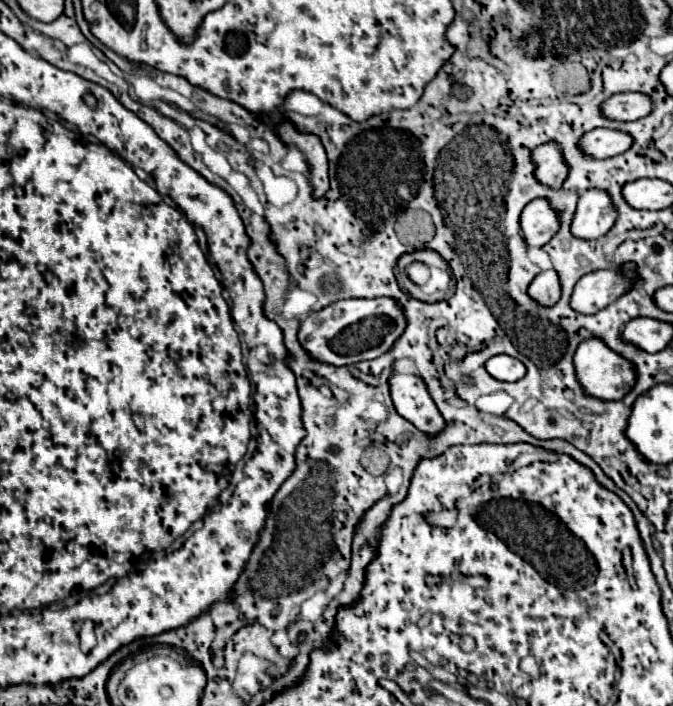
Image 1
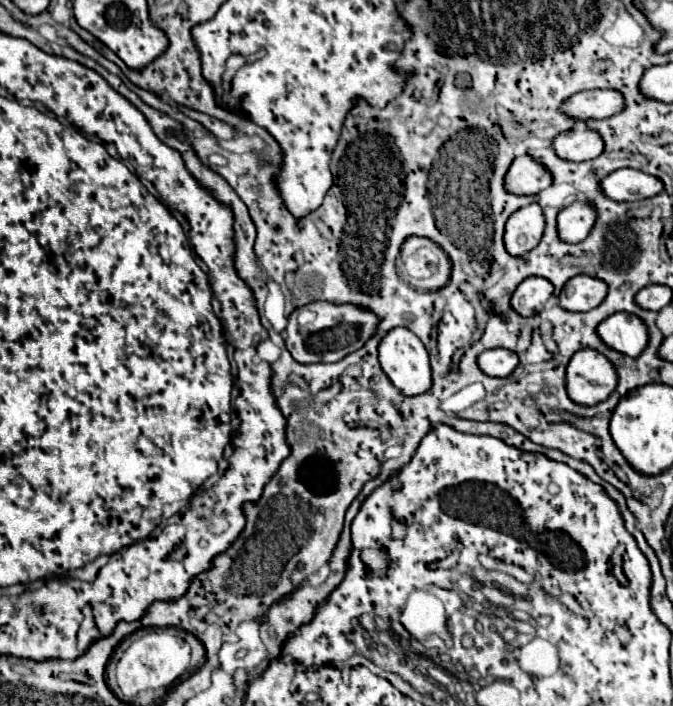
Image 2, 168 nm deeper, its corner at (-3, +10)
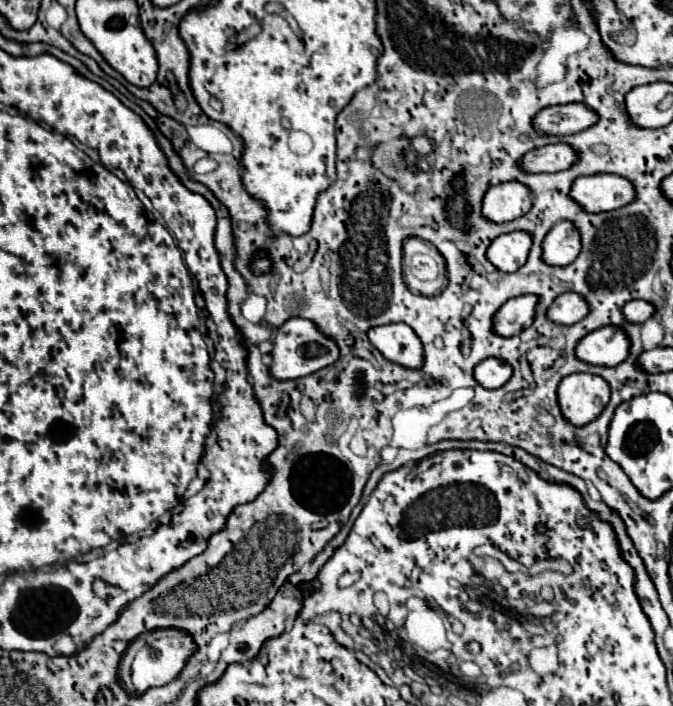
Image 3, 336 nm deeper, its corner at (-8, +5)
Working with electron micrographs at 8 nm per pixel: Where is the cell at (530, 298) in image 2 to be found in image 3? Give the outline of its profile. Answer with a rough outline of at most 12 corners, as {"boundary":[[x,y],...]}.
{"boundary":[[536,295],[506,301],[492,319],[500,337],[532,325]]}

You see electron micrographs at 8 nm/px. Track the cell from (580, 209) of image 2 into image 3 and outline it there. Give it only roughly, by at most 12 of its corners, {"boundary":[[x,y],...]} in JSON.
{"boundary":[[556,223],[542,241],[542,261],[570,265],[580,253],[572,223]]}

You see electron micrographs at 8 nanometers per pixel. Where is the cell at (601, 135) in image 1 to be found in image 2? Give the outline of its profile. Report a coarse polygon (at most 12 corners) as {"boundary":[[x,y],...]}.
{"boundary":[[583,126],[553,140],[559,158],[593,160],[605,148],[599,132]]}

